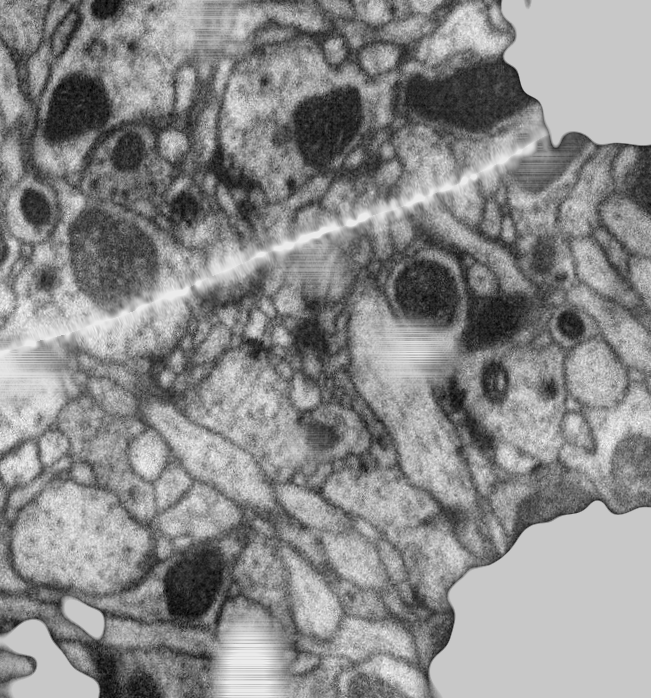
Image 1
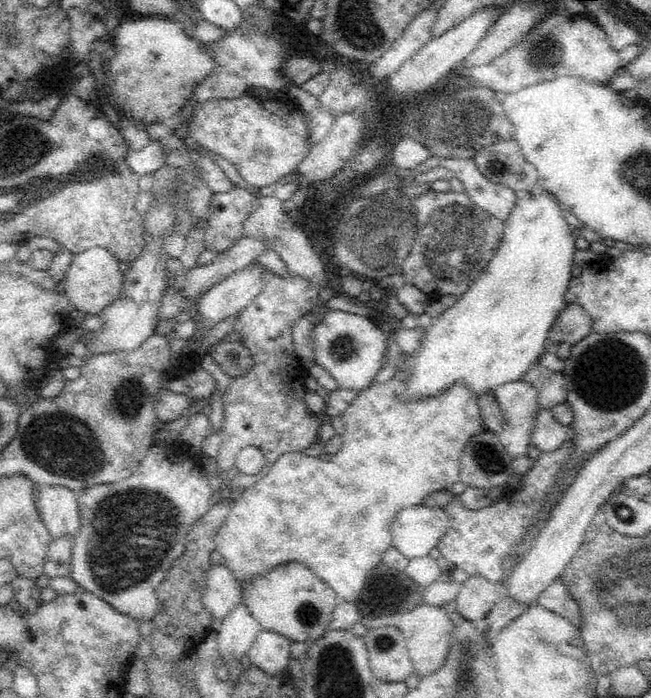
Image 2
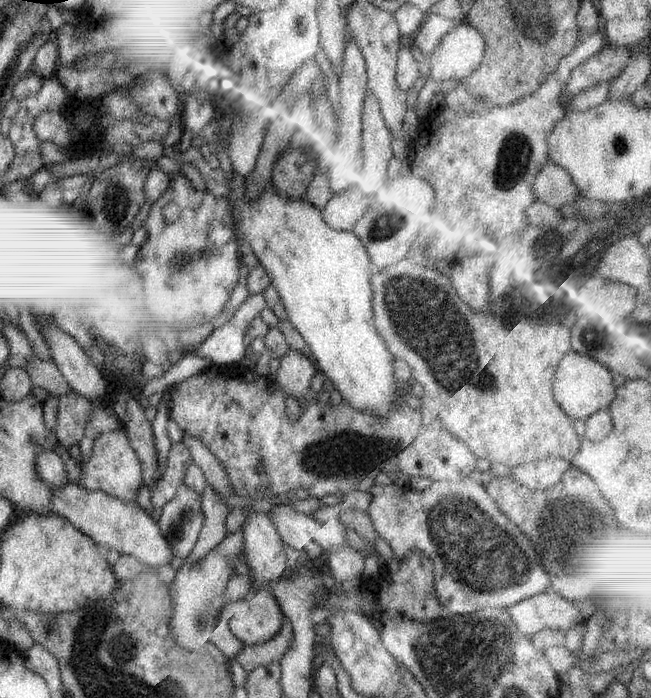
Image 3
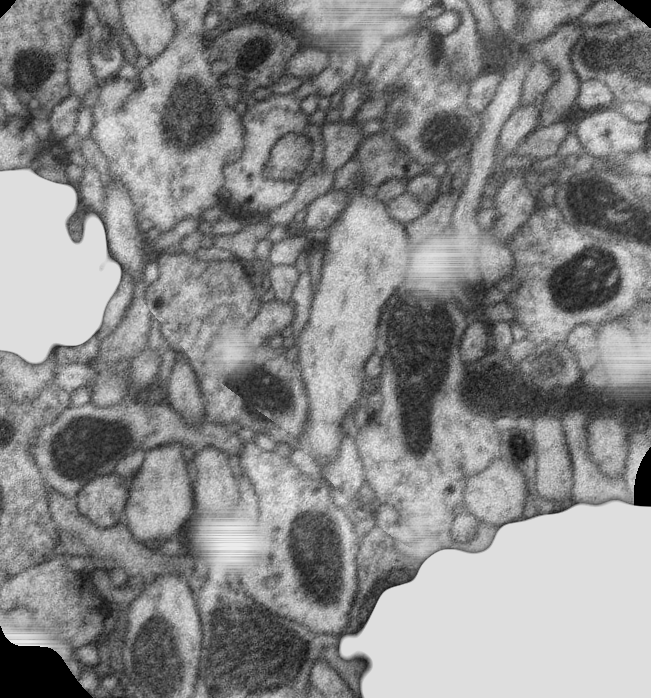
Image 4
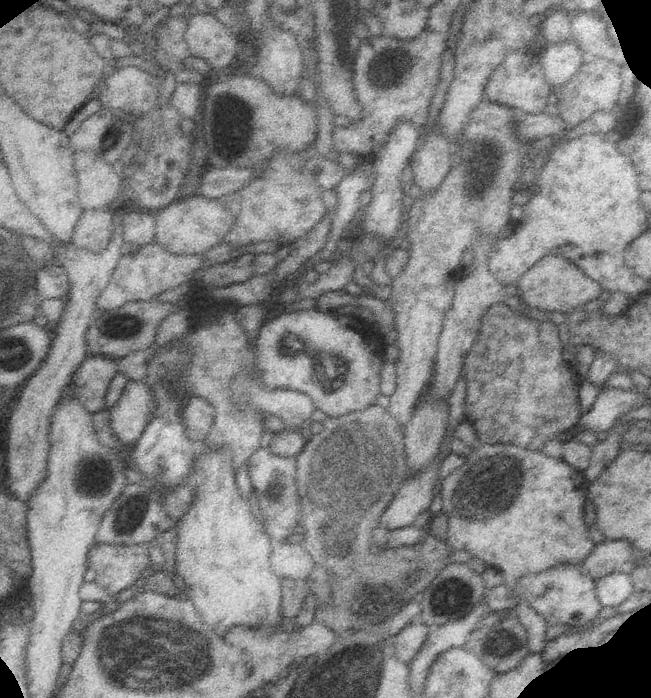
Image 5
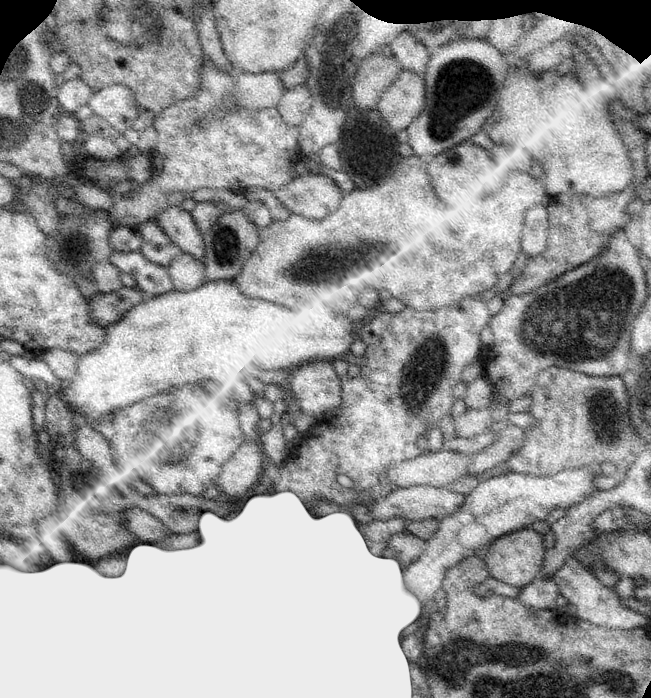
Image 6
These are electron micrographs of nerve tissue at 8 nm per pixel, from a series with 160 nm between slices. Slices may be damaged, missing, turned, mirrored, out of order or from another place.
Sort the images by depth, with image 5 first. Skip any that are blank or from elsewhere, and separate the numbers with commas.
5, 2, 6, 3, 4, 1

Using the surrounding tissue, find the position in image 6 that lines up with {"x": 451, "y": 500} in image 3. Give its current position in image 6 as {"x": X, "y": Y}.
{"x": 516, "y": 327}

